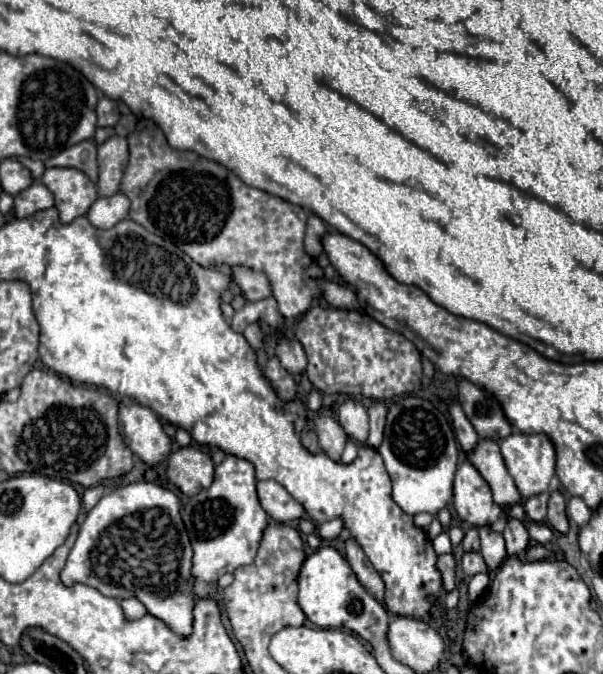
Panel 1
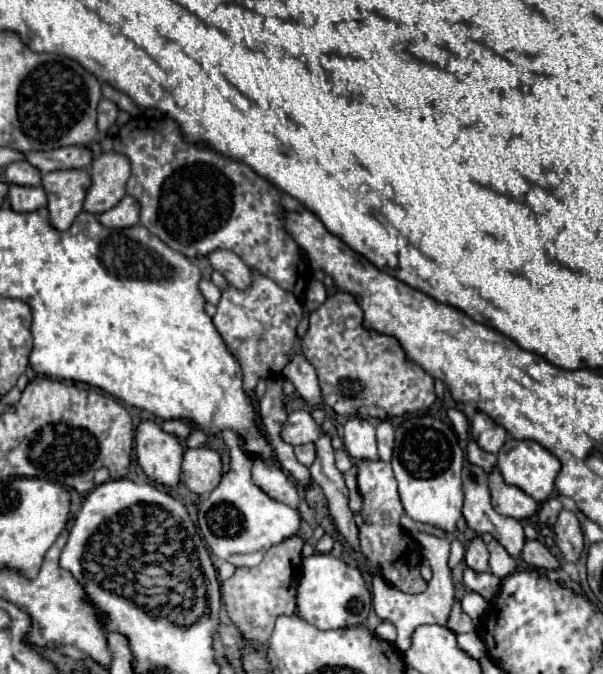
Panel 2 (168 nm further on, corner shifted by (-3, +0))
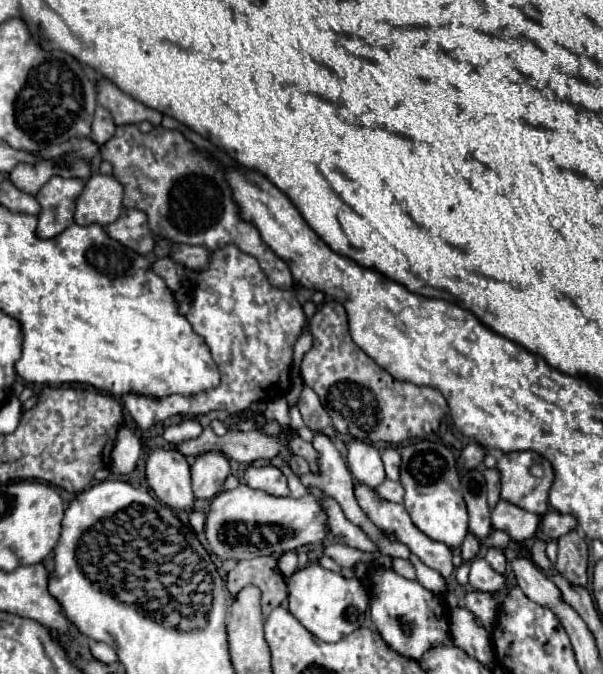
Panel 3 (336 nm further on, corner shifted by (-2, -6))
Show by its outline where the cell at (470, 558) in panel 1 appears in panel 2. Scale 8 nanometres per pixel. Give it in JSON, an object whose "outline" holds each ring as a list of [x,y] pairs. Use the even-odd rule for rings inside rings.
{"outline":[[[471,568],[465,570],[465,576],[463,576],[463,582],[469,590],[481,594],[487,602],[491,602],[495,598],[495,594],[499,592],[499,586],[501,586],[501,578],[497,578],[495,574],[491,572],[475,572]]]}

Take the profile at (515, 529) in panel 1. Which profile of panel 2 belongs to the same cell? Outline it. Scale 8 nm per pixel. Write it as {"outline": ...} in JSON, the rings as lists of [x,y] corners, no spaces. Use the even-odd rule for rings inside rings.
{"outline":[[[527,540],[523,548],[523,562],[543,568],[543,570],[559,570],[561,562],[547,550],[547,546],[539,540]]]}

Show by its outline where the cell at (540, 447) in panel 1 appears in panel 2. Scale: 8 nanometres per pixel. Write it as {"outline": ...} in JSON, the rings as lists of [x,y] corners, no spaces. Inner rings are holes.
{"outline":[[[507,438],[503,448],[497,454],[497,460],[499,460],[499,472],[501,472],[503,480],[507,484],[517,486],[519,490],[523,490],[535,502],[541,504],[553,494],[553,482],[555,482],[557,472],[561,470],[561,462],[549,450],[545,450],[541,444],[537,444],[533,440]]]}

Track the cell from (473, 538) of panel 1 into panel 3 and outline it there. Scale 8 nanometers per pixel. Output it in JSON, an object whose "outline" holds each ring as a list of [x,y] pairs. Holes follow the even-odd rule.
{"outline":[[[476,556],[470,568],[470,586],[484,592],[498,592],[500,588],[506,586],[506,582],[504,582],[504,576],[494,572],[492,566],[484,558]]]}

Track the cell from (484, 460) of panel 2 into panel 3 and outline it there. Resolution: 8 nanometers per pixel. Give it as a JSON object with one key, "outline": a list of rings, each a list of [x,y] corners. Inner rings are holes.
{"outline":[[[484,468],[484,478],[486,478],[486,486],[488,486],[488,504],[490,508],[494,508],[494,504],[500,498],[500,474],[496,468]]]}

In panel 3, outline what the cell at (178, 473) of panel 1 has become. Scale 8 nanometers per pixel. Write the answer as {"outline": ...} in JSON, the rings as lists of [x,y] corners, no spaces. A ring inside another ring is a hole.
{"outline":[[[206,452],[196,456],[196,462],[190,466],[190,474],[194,496],[210,500],[220,492],[226,476],[230,474],[230,464],[222,452]]]}

